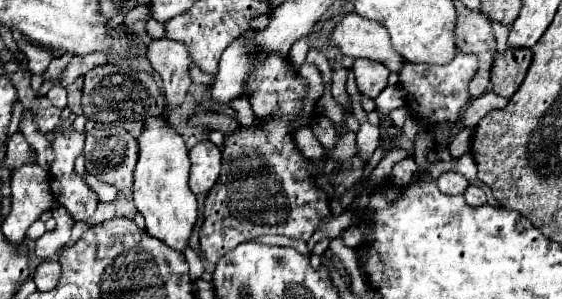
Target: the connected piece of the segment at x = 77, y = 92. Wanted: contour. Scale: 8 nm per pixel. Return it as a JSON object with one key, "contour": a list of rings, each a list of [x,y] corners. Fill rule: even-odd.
{"contour":[[[73,84],[73,88],[69,88],[67,94],[69,94],[69,102],[67,104],[69,104],[71,112],[73,114],[81,114],[81,88],[77,84]]]}

